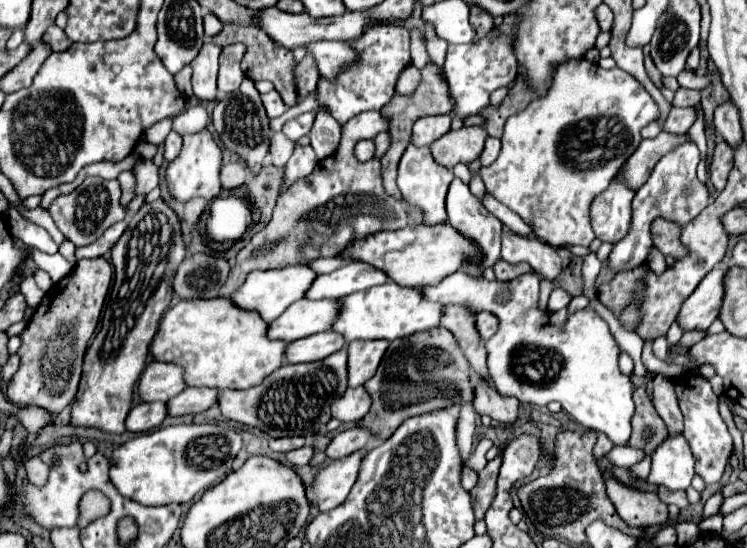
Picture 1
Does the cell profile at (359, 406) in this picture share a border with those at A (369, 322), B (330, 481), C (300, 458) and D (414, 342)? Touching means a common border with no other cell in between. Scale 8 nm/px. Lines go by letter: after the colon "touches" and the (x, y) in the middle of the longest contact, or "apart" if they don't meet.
A: apart
B: apart
C: apart
D: touches (370, 404)

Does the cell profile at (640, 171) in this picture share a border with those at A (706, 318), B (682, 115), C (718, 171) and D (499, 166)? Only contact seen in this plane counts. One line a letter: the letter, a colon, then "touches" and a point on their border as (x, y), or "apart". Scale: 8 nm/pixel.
A: apart
B: touches (674, 133)
C: apart
D: touches (629, 156)

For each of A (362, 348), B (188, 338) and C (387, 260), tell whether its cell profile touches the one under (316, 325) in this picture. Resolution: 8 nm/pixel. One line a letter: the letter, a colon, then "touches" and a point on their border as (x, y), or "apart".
A: apart
B: touches (273, 339)
C: apart

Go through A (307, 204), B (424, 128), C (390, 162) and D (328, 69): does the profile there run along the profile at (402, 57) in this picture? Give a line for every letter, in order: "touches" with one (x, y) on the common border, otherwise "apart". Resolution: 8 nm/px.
A: touches (359, 113)
B: apart
C: touches (387, 103)
D: touches (342, 68)

